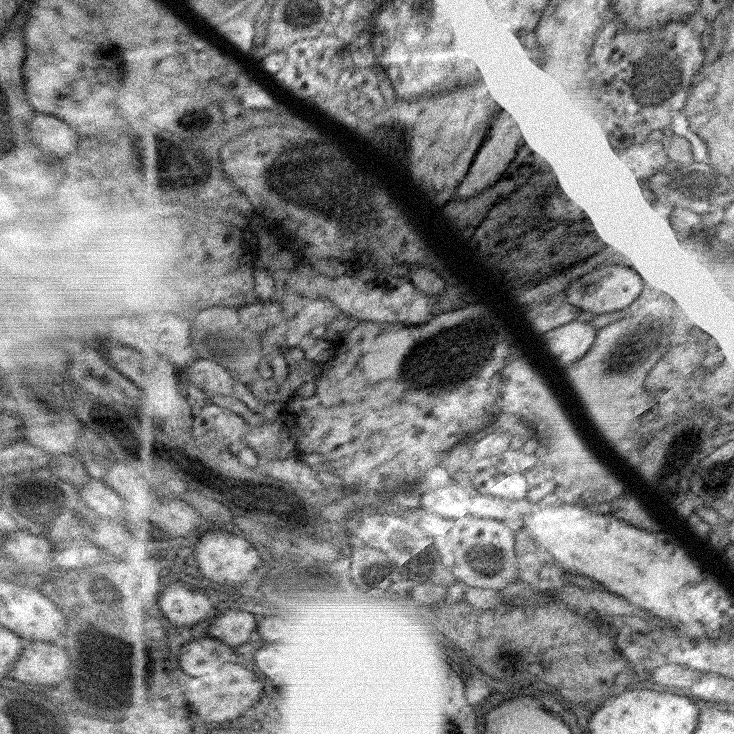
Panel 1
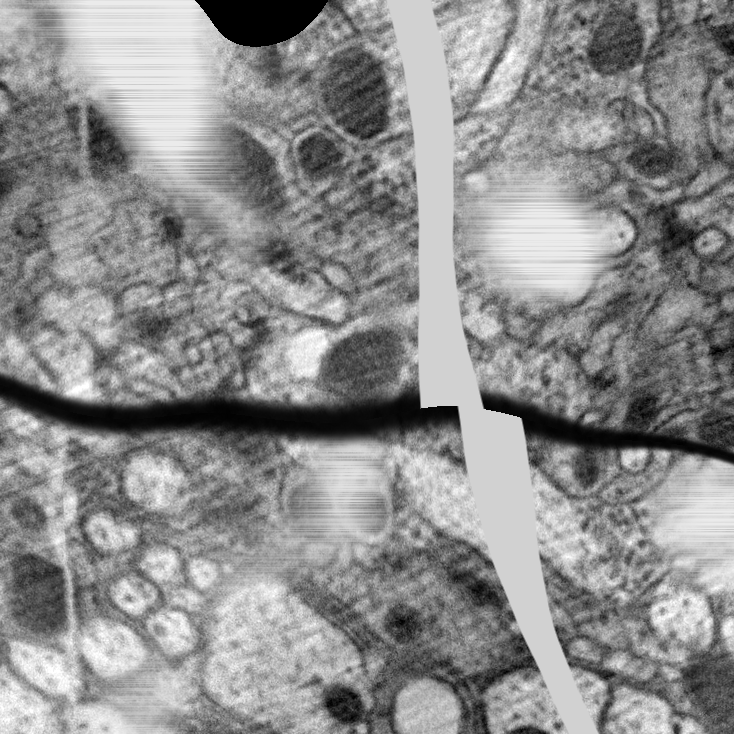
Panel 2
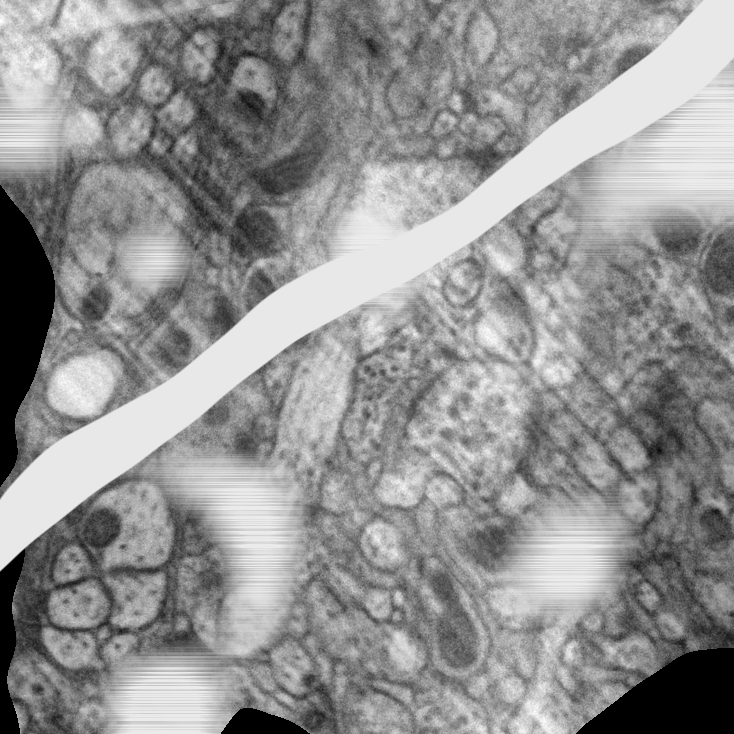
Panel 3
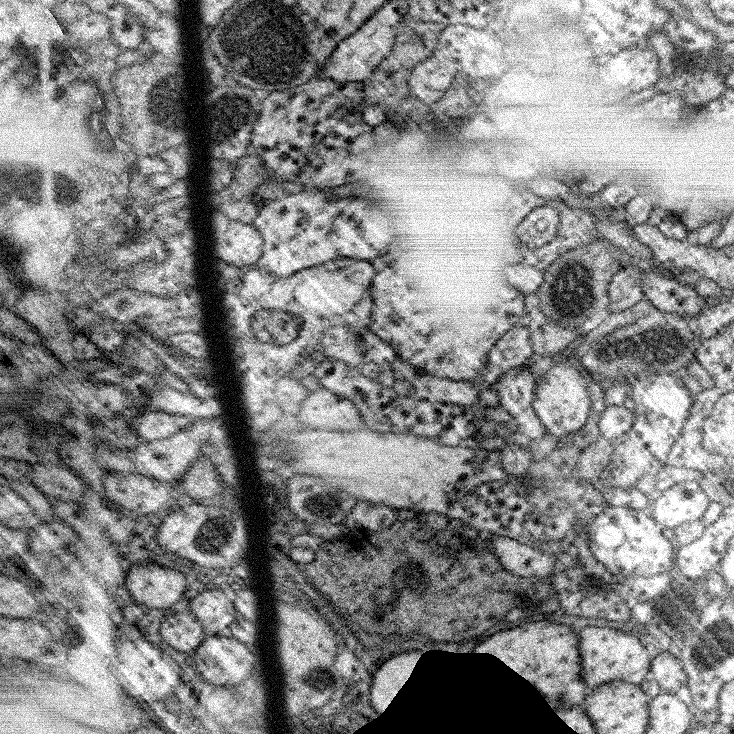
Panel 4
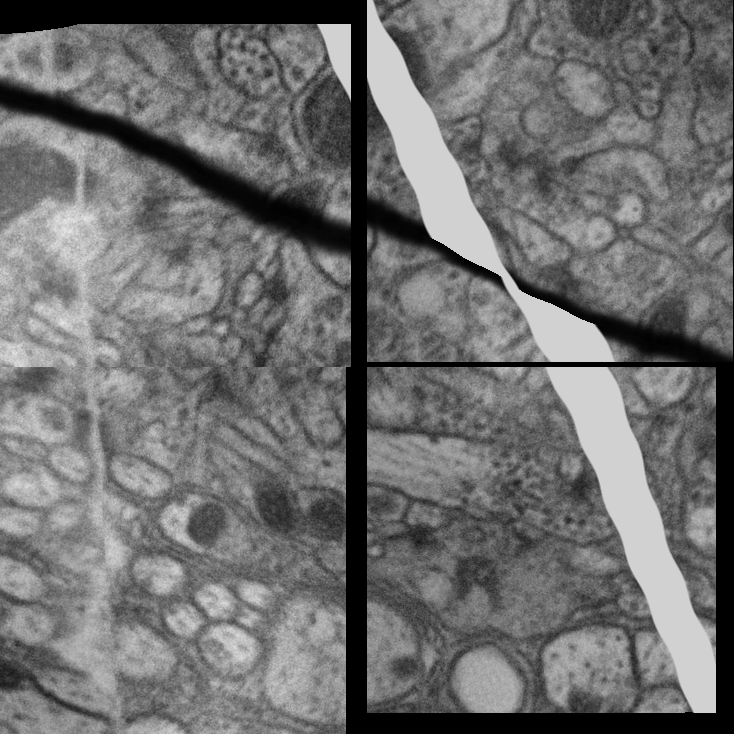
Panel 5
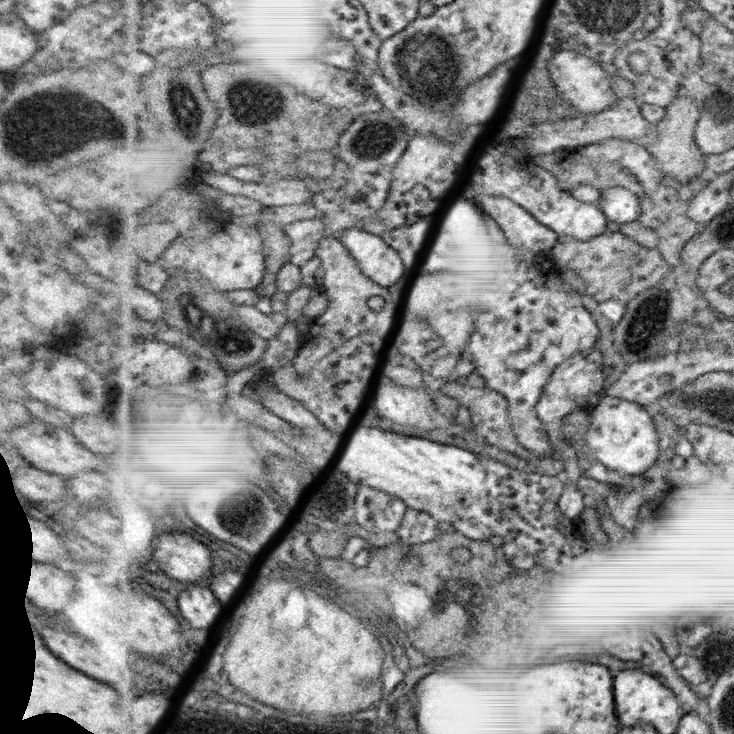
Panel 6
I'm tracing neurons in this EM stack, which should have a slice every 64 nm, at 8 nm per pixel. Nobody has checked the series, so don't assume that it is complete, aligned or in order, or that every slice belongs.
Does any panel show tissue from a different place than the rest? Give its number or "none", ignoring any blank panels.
none

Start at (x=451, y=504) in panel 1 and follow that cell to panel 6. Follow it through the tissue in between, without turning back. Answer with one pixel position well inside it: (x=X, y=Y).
(x=409, y=406)

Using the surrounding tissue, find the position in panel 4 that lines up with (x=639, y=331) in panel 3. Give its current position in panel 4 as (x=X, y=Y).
(x=338, y=153)

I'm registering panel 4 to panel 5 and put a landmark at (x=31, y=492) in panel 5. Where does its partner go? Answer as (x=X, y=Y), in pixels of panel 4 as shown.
(x=20, y=513)

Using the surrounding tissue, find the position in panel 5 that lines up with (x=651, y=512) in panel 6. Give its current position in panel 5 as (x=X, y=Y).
(x=694, y=441)

